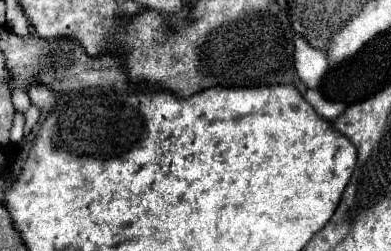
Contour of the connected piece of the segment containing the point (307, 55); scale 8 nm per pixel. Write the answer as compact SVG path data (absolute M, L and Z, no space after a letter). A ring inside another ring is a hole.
M295 34L295 70L307 88L317 88L327 72L327 60L321 50L311 48L299 34Z

